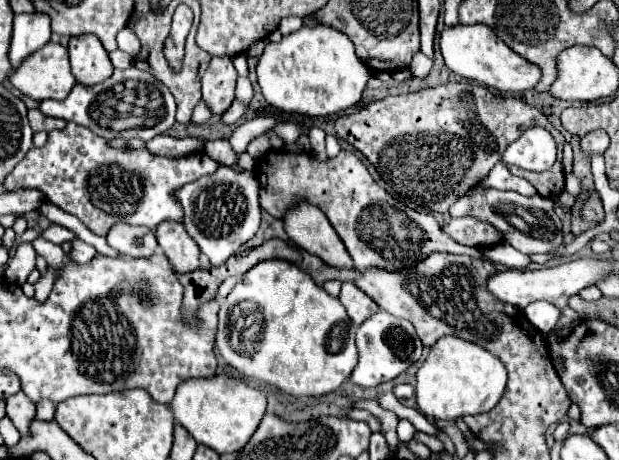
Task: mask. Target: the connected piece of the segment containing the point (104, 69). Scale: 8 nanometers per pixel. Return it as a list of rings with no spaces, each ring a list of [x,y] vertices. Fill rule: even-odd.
[[[96,35],[72,37],[68,51],[72,73],[78,83],[98,85],[112,75],[112,61]]]

